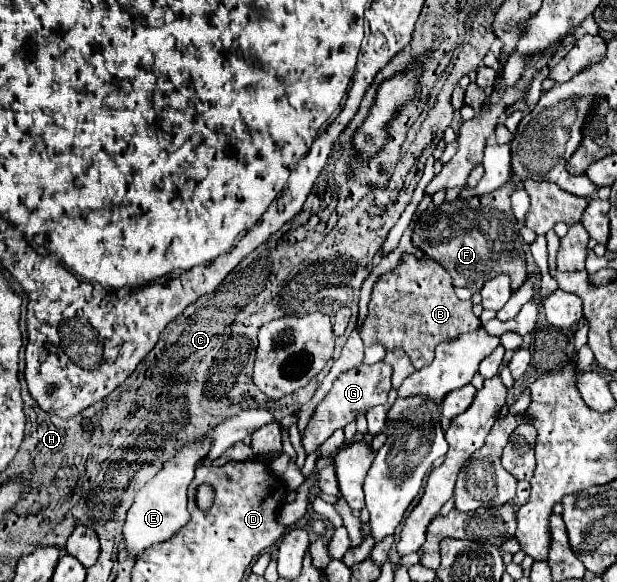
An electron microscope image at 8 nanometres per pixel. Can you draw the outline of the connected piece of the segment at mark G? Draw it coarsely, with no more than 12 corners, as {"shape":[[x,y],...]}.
{"shape":[[391,366],[339,374],[301,434],[307,454],[387,404]]}

